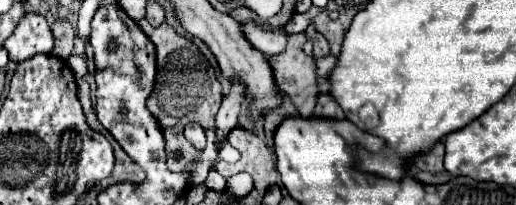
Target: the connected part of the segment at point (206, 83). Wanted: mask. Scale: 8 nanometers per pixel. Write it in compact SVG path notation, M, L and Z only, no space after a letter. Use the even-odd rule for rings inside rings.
M147 19L139 21L141 31L151 39L151 43L155 45L155 53L157 53L157 75L155 75L155 87L147 99L147 109L151 111L151 115L157 119L163 135L165 135L165 151L167 155L171 155L171 151L177 147L181 149L181 135L183 135L183 127L189 121L195 121L199 125L205 127L207 133L207 147L201 153L195 153L193 157L185 157L187 163L193 163L191 169L191 177L189 177L189 185L197 187L205 181L209 165L213 159L217 159L217 151L215 151L215 115L219 111L219 103L221 103L221 85L215 77L215 69L209 67L207 59L203 57L203 53L183 35L179 35L169 23L163 23L161 27L151 27ZM177 87L189 87L187 95L177 95Z

